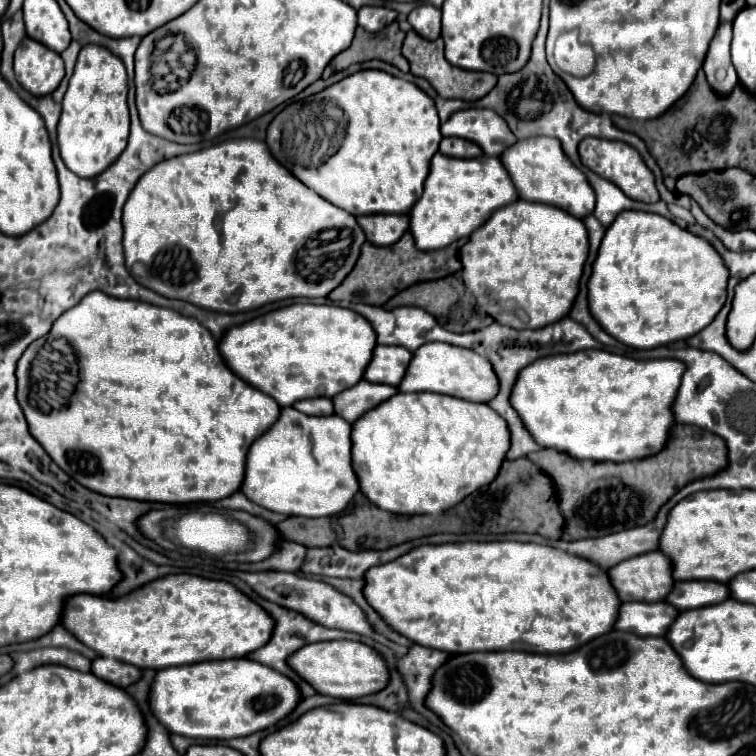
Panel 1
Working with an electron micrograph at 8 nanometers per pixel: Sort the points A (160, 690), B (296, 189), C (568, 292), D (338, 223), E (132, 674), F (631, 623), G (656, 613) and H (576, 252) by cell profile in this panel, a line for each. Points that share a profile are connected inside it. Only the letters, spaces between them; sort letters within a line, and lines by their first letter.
A
B D
C H
E
F G

